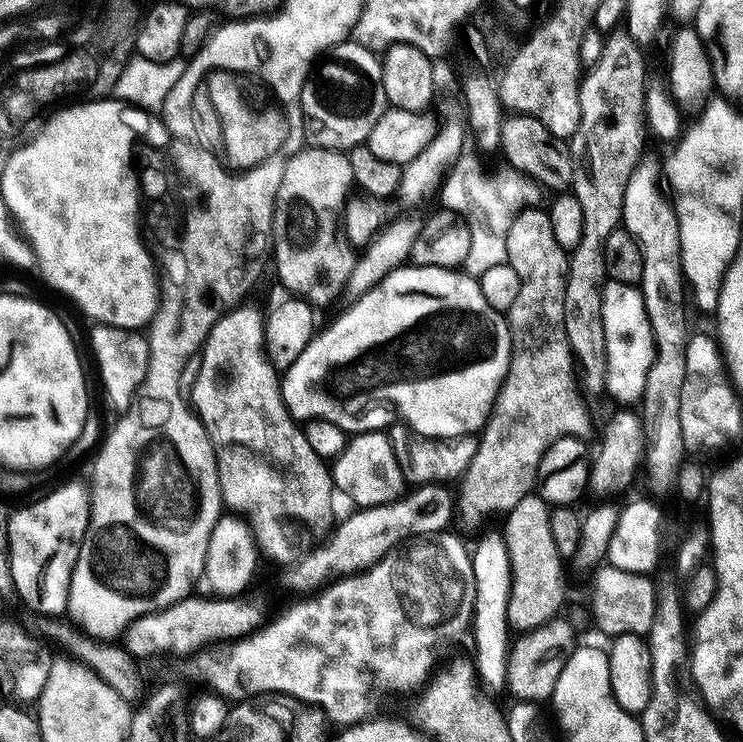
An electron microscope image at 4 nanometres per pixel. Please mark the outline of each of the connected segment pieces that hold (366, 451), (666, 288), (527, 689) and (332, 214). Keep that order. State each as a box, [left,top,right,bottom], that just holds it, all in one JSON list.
[[330,431,406,508],[622,154,690,496],[507,618,578,702],[270,146,357,306]]

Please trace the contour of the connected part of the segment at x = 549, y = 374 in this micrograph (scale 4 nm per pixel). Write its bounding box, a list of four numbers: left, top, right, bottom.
[454,206,592,528]

